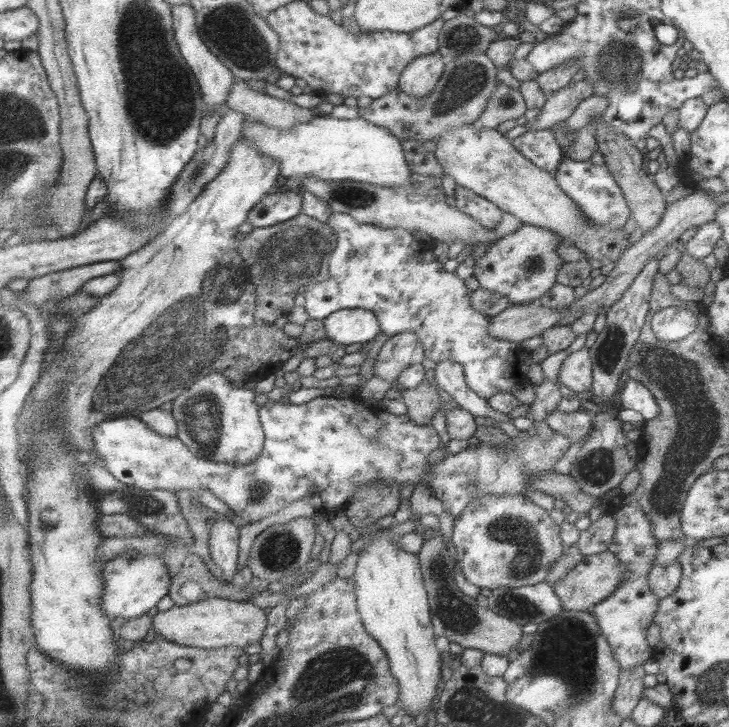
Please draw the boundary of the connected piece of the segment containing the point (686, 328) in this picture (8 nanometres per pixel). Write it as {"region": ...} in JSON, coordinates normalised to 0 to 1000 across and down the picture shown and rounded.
{"region":[[[941,424],[908,425],[892,437],[894,455],[909,469],[936,468],[957,450],[955,432]]]}

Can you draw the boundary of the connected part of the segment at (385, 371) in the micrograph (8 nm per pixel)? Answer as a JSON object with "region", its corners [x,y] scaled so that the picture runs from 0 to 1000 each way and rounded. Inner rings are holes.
{"region":[[[571,457],[536,464],[525,476],[512,505],[514,517],[540,528],[549,527],[549,517],[565,501],[576,501],[586,492],[582,470]]]}

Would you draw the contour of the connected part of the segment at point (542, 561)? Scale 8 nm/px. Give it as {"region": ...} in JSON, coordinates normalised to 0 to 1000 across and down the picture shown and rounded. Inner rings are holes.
{"region":[[[667,680],[652,685],[650,692],[639,699],[636,710],[626,717],[620,743],[627,752],[630,777],[647,806],[678,813],[690,807],[712,809],[739,803],[748,799],[760,773],[774,762],[774,748],[768,743],[770,724],[754,713],[752,703],[724,686],[722,682]]]}

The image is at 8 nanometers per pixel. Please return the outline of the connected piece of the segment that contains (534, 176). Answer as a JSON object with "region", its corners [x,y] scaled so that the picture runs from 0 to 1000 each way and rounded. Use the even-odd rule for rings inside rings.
{"region":[[[653,171],[634,177],[623,177],[623,180],[617,180],[617,184],[598,193],[594,204],[597,204],[598,215],[609,235],[624,243],[628,254],[645,259],[656,265],[656,270],[676,276],[678,281],[683,282],[683,286],[700,292],[700,294],[713,300],[717,307],[760,318],[772,330],[778,330],[779,338],[790,338],[796,345],[801,345],[805,358],[813,355],[829,363],[838,359],[848,360],[852,348],[864,338],[863,326],[859,325],[856,312],[831,315],[807,305],[793,281],[775,264],[771,264],[757,237],[733,227],[726,216],[720,216],[705,202],[702,193],[694,190],[689,182],[680,177],[657,175]]]}

